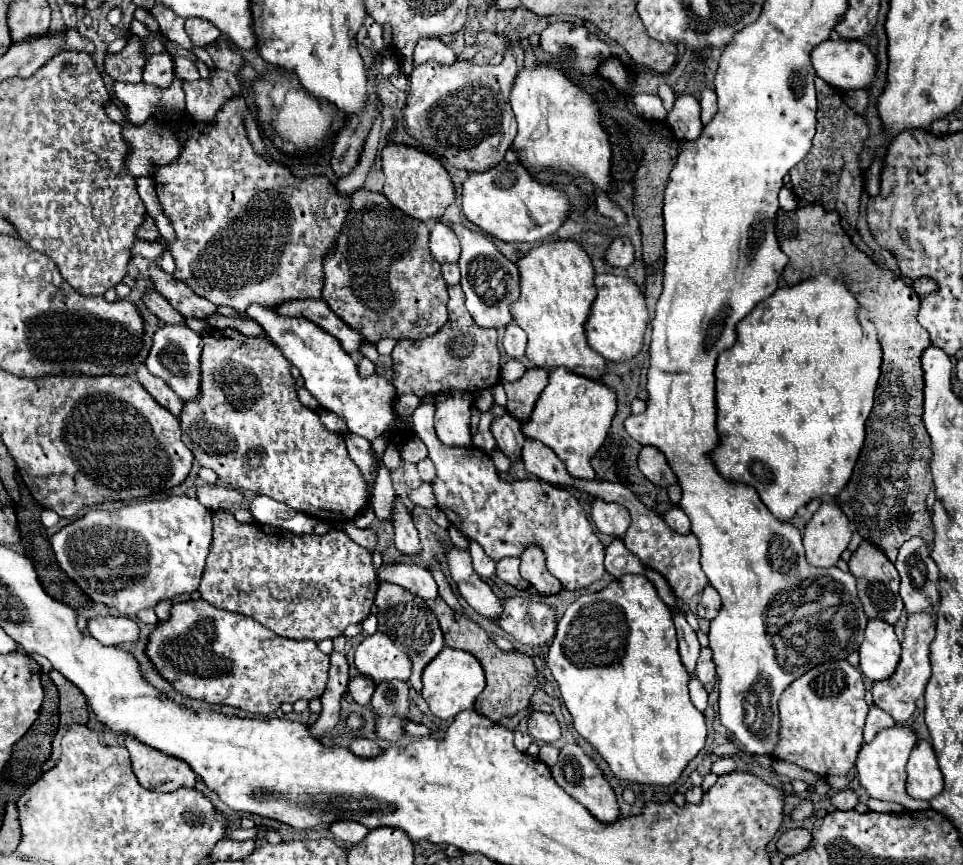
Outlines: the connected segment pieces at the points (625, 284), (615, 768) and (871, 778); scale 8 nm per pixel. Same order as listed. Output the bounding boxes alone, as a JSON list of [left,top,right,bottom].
[[586,274,648,362],[546,574,706,786],[858,726,918,806]]

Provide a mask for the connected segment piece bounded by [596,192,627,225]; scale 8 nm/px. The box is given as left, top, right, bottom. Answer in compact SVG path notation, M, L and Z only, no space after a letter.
M596 192L596 206L600 214L611 218L617 225L627 223L625 213L608 198L605 192Z

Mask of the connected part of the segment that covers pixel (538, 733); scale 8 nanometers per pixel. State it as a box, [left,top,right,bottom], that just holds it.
[528,712,560,742]

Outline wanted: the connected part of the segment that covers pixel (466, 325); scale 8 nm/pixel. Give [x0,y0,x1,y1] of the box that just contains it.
[392,286,500,396]

